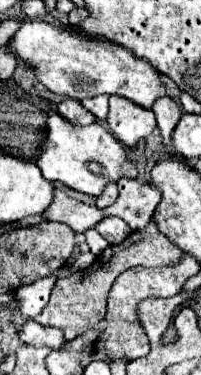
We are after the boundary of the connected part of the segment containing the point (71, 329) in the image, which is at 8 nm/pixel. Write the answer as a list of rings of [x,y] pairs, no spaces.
[[[148,223],[142,231],[134,231],[126,241],[106,247],[96,257],[96,261],[90,269],[76,271],[74,275],[70,275],[66,279],[58,279],[54,283],[48,305],[42,309],[42,313],[36,317],[36,321],[40,325],[60,327],[64,331],[66,339],[70,341],[70,339],[78,337],[80,333],[93,328],[98,321],[102,321],[102,313],[106,313],[106,299],[108,299],[110,287],[122,271],[136,267],[136,265],[162,267],[162,265],[170,265],[170,263],[178,261],[180,257],[182,257],[182,251],[174,243],[170,243],[168,237],[162,235],[154,223]]]

